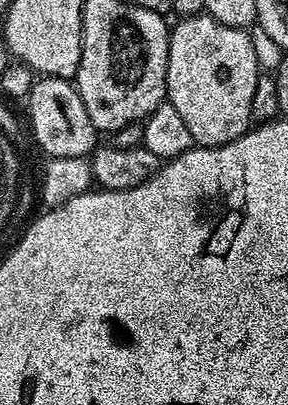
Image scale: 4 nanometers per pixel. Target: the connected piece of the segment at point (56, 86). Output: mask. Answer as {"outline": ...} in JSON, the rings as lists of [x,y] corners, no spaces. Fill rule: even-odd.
{"outline":[[[41,76],[33,84],[30,95],[26,98],[27,105],[27,128],[32,128],[33,139],[40,144],[42,152],[48,153],[49,158],[88,157],[97,148],[98,131],[94,127],[90,115],[86,115],[86,107],[71,80],[62,77]]]}

